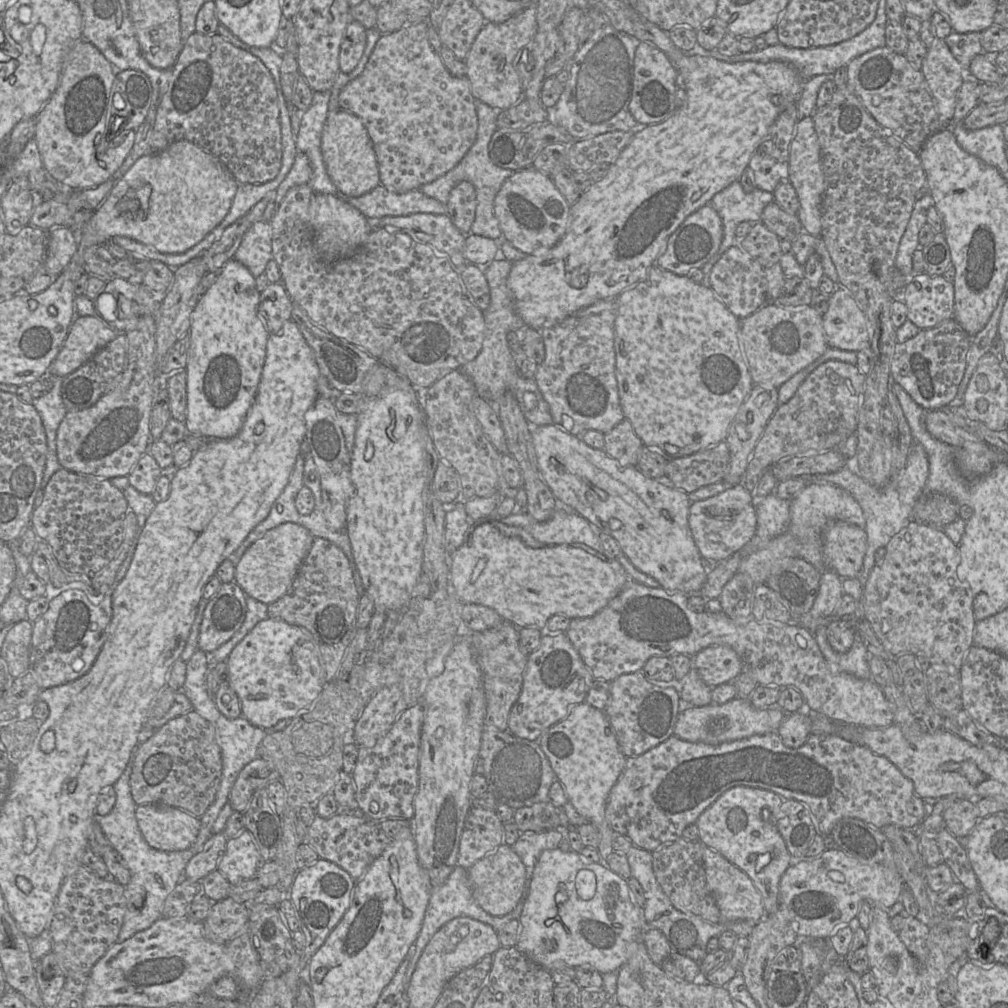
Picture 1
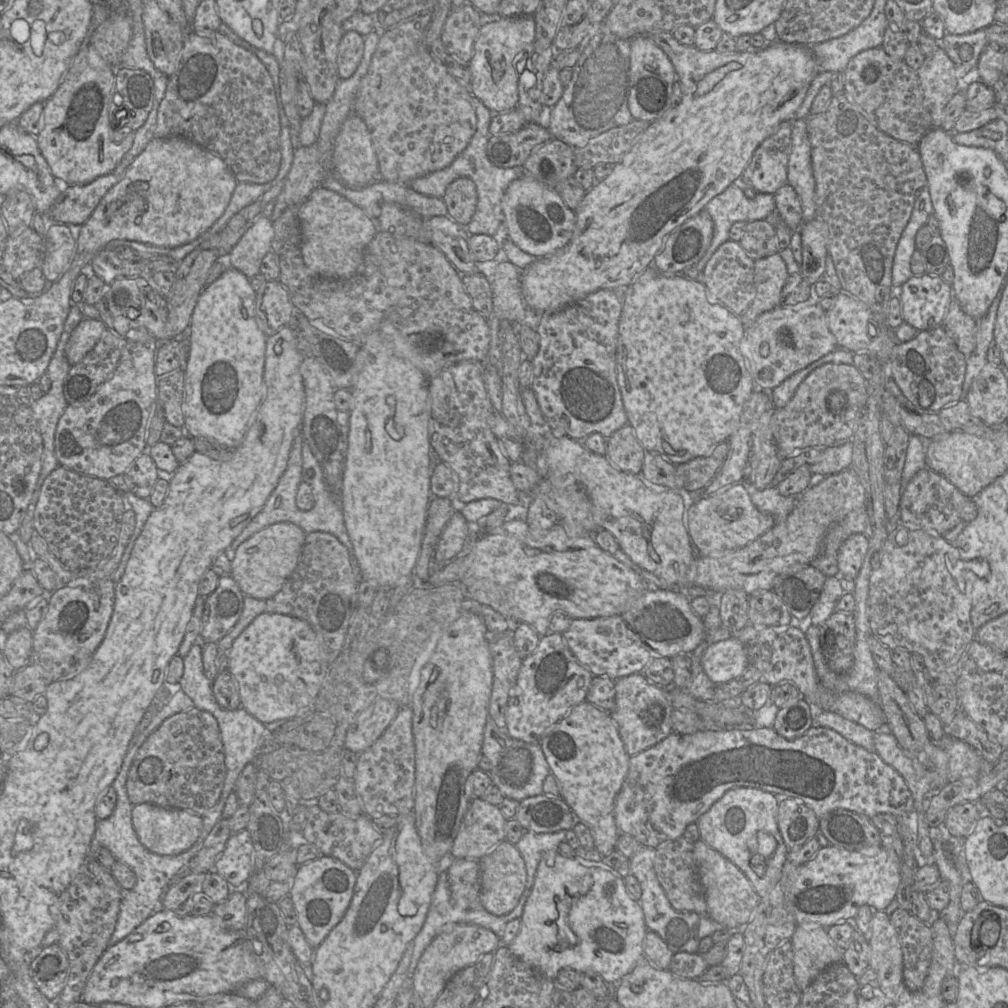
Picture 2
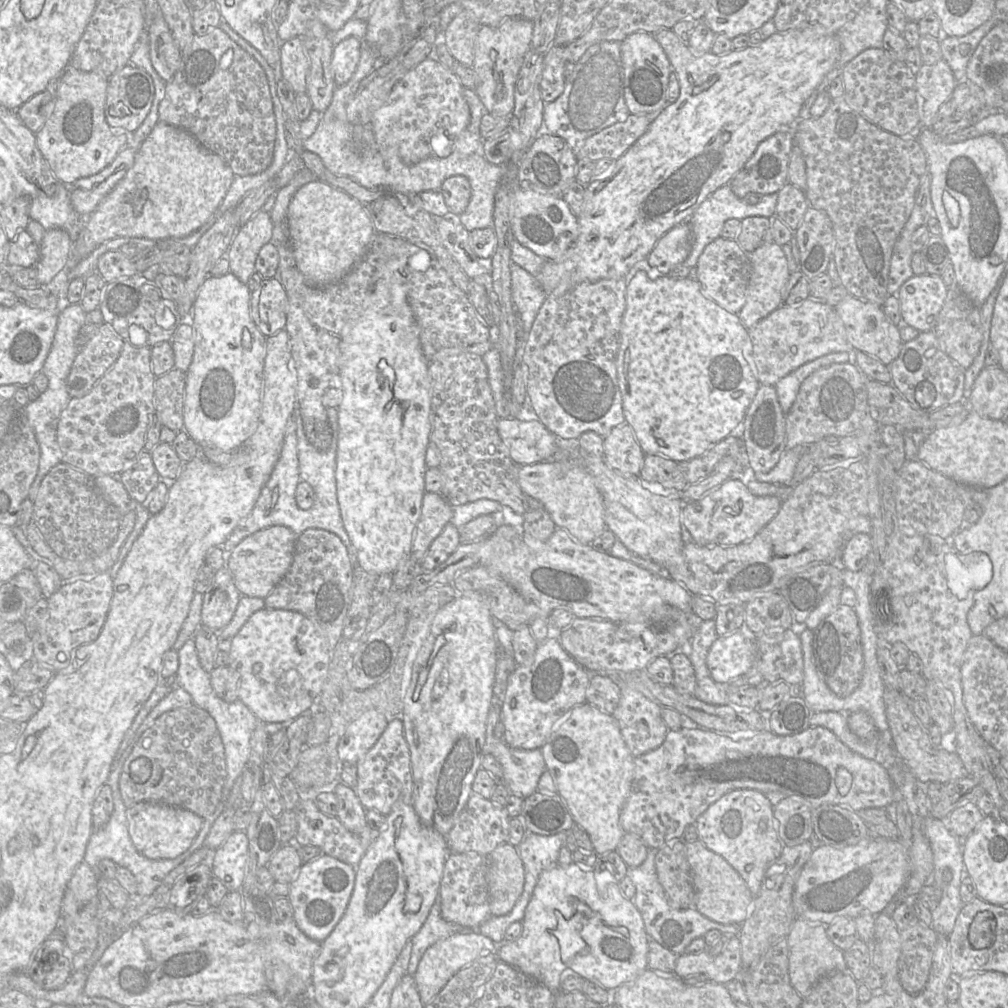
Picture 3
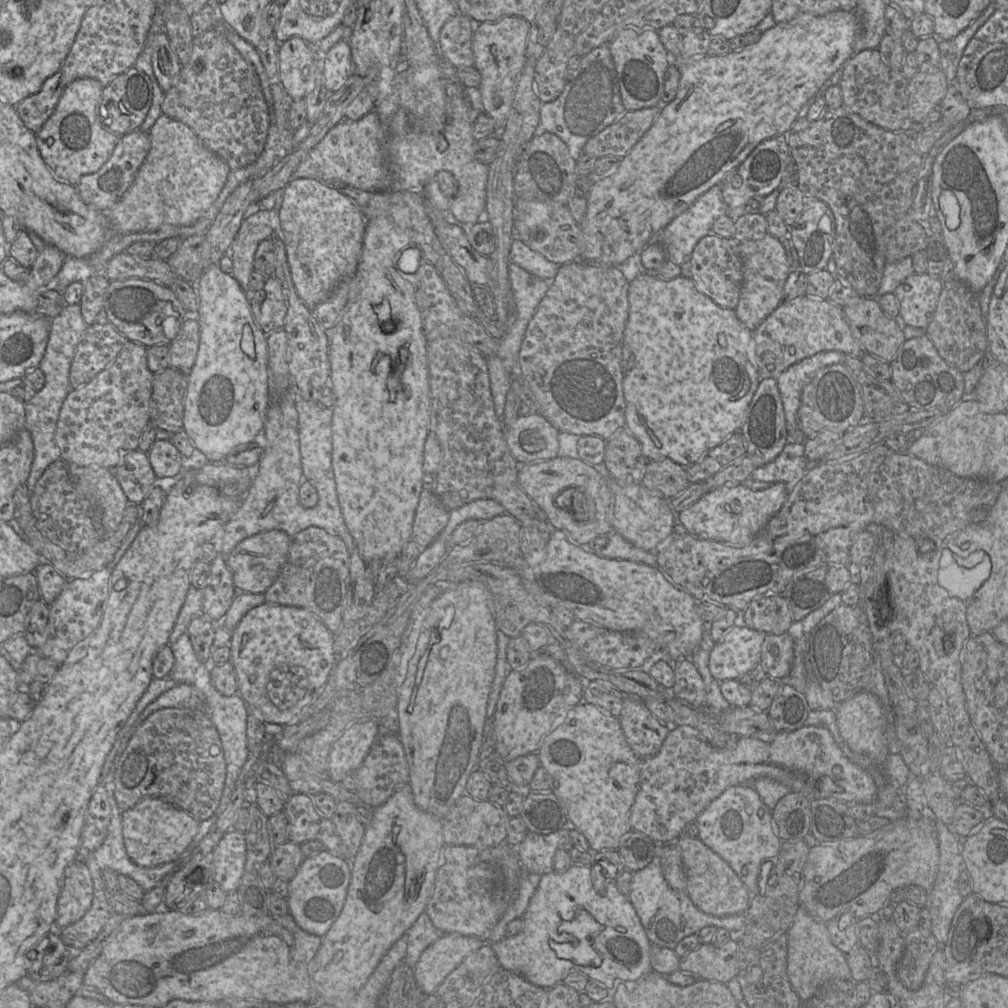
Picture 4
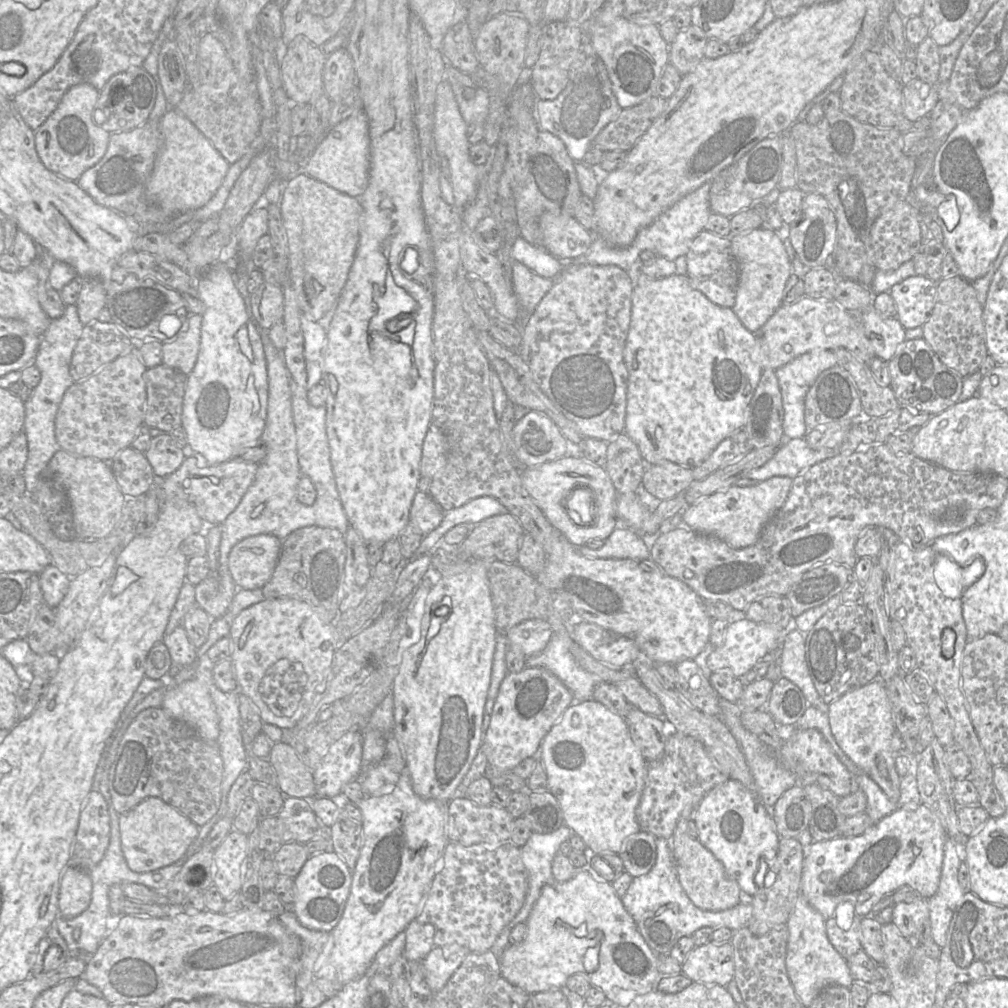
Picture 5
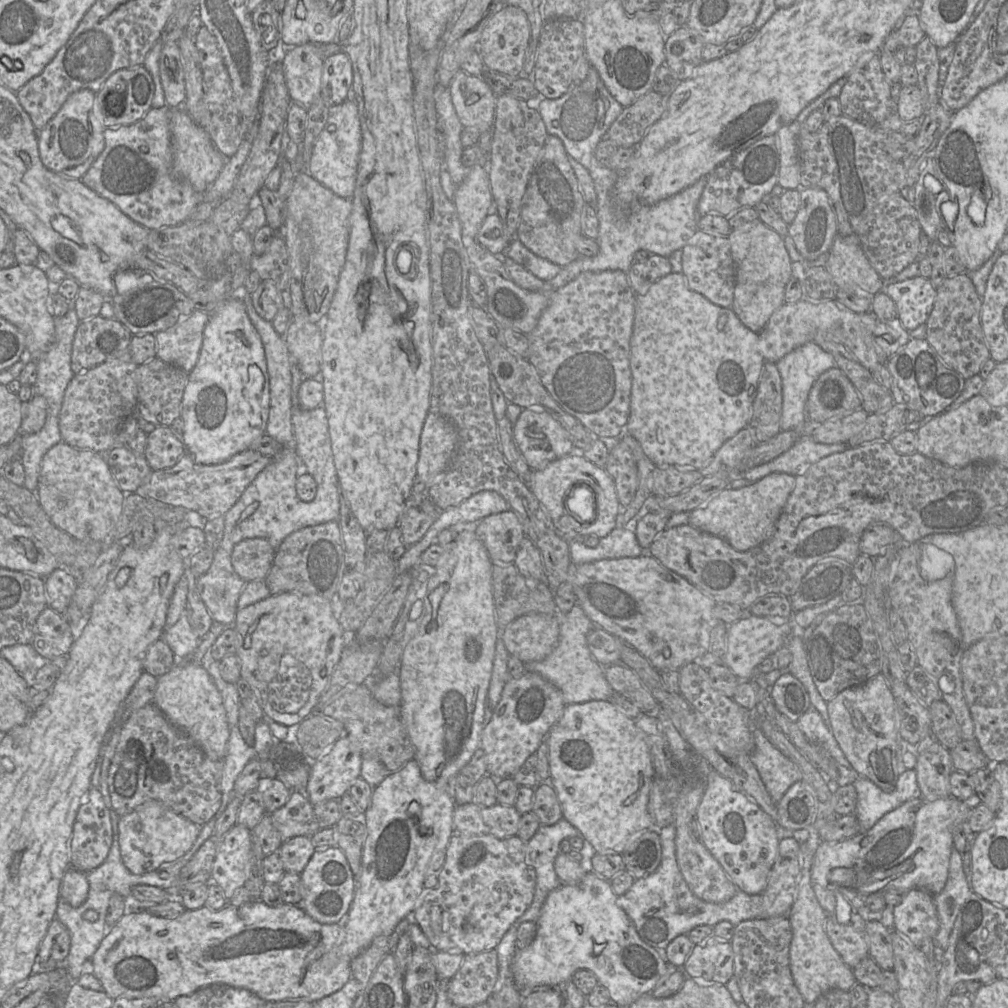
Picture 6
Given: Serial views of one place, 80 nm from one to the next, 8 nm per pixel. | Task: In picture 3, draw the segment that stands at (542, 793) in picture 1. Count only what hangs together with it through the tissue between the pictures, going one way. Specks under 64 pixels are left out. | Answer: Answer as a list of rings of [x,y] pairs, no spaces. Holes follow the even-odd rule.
[[[492,697],[486,721],[483,755],[492,755],[501,765],[502,783],[510,794],[525,799],[538,791],[538,781],[547,770],[542,750],[523,750],[508,746],[503,739],[496,738],[494,726],[500,720],[499,705]]]

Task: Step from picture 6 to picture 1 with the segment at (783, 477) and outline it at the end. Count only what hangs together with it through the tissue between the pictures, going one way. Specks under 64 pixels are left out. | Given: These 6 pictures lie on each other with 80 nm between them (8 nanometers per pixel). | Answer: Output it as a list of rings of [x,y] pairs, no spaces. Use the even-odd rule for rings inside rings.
[[[739,483],[713,497],[691,502],[688,524],[702,558],[709,565],[714,565],[729,558],[754,536],[757,528],[757,515],[752,496]]]

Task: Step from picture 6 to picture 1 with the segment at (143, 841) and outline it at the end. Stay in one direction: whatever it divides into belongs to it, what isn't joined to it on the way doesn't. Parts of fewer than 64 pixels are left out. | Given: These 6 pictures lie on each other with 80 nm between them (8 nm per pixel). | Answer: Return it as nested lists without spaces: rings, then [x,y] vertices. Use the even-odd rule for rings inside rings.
[[[137,805],[135,816],[146,842],[154,849],[166,852],[191,847],[201,826],[200,818],[166,805]]]

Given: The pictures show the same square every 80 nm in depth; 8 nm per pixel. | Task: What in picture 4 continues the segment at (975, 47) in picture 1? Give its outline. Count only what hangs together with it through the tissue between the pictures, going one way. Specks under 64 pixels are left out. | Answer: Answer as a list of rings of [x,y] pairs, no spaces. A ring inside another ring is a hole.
[[[993,1],[966,29],[950,40],[939,40],[940,68],[944,72],[949,85],[955,79],[963,52],[977,30],[995,11]]]

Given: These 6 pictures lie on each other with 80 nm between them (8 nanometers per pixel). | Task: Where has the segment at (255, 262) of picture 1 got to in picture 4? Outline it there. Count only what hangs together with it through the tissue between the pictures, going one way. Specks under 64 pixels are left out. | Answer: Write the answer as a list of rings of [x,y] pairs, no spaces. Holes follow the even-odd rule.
[[[253,203],[247,210],[236,237],[226,256],[233,263],[232,276],[247,293],[250,274],[254,270],[254,256],[259,243],[273,236],[280,228],[279,215],[274,210],[264,210]]]

